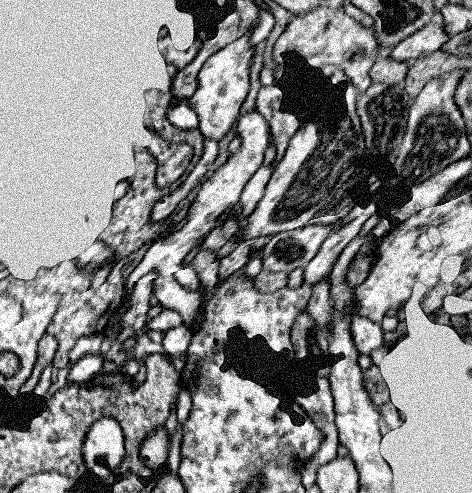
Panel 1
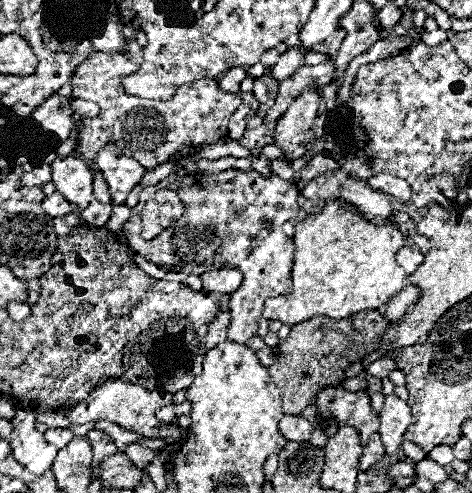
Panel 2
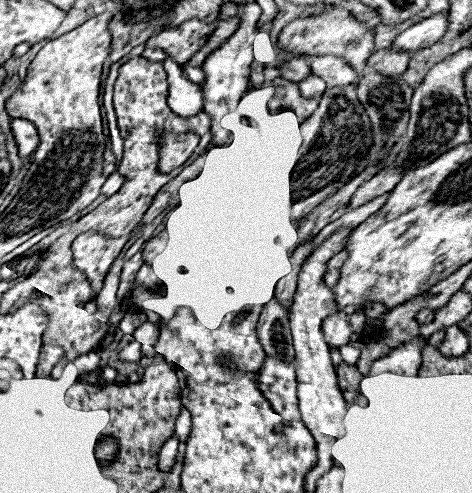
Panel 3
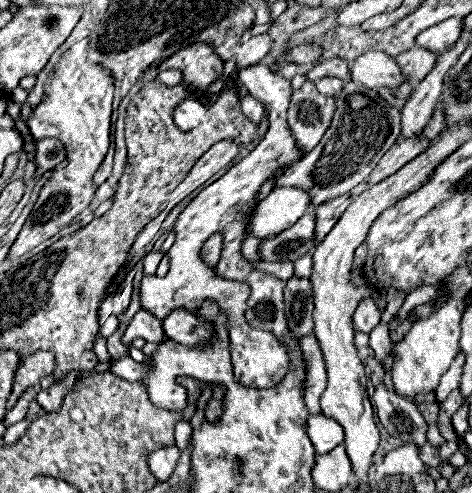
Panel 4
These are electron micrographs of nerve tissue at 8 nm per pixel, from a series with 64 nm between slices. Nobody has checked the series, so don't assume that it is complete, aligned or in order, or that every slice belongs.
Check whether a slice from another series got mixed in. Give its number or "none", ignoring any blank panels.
2

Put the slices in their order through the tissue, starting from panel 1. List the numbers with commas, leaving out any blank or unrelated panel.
1, 3, 4

